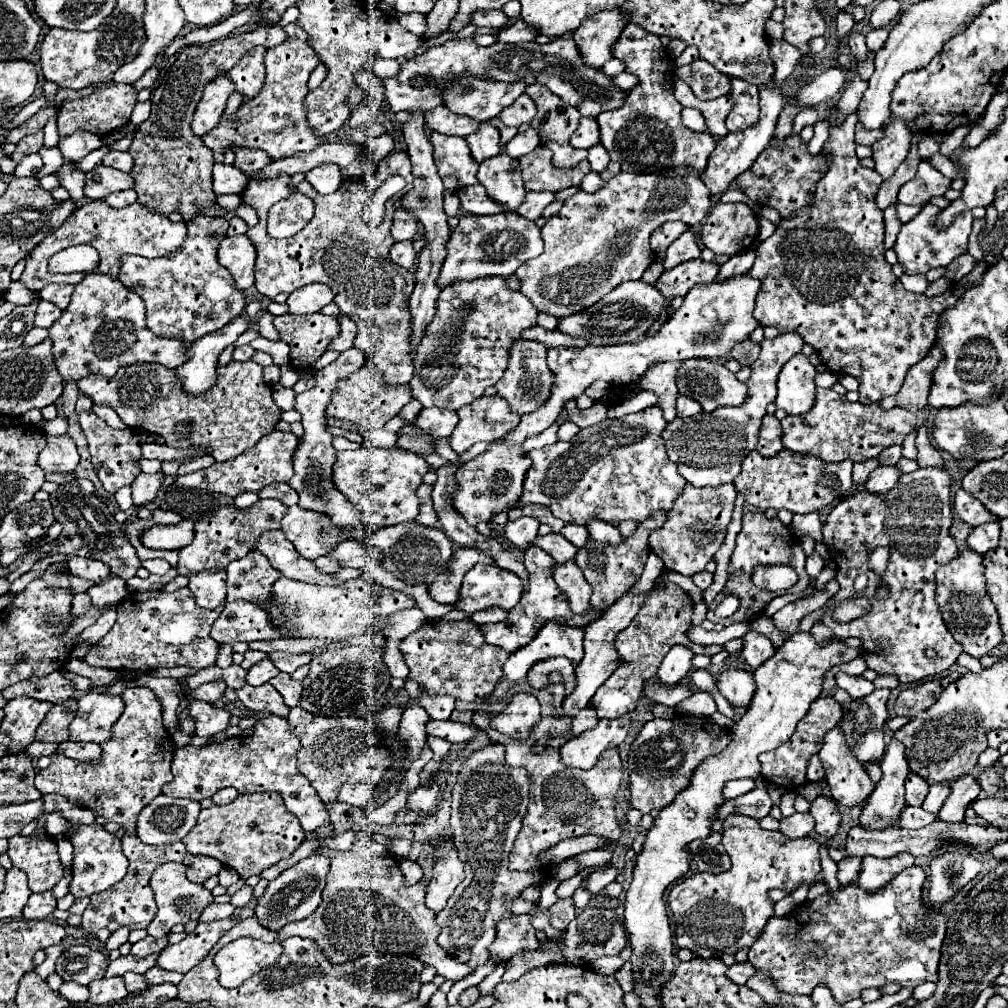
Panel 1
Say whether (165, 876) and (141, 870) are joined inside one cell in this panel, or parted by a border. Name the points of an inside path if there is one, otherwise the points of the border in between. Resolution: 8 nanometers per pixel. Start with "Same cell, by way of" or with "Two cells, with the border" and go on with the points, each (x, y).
Two cells, with the border (146, 929), (157, 913), (154, 892), (150, 885), (151, 876), (157, 868), (171, 862), (182, 864), (186, 867), (186, 875), (191, 882), (203, 884)

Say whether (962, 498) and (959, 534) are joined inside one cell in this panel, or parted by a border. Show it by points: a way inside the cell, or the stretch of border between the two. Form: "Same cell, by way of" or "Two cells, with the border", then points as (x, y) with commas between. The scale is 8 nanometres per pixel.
Two cells, with the border (956, 518), (961, 519), (964, 523), (970, 524), (974, 527)

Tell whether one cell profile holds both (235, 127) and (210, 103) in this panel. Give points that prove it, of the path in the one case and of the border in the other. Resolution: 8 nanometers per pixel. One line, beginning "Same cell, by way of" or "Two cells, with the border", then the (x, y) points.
Two cells, with the border (203, 139), (203, 136), (205, 136), (207, 132), (210, 132), (213, 128), (215, 128), (217, 124), (219, 124), (221, 118), (224, 115)

